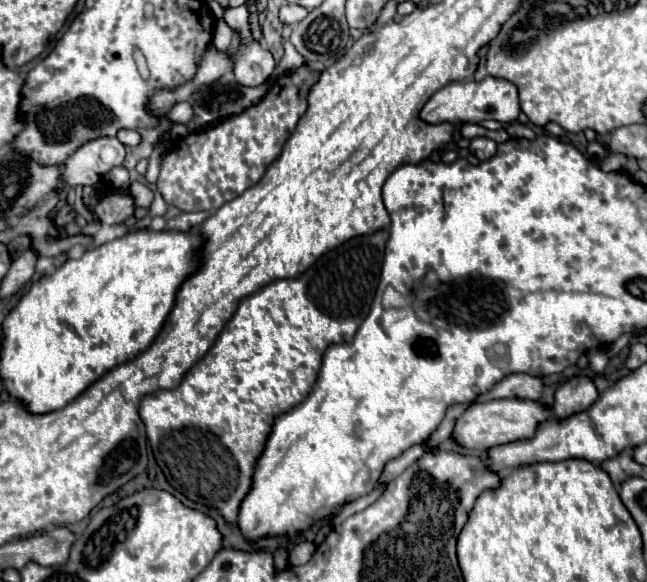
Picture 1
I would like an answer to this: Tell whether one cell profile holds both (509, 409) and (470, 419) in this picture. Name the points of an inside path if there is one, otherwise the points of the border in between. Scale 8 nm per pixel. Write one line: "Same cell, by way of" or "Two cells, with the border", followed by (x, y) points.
Same cell, by way of (476, 411)

